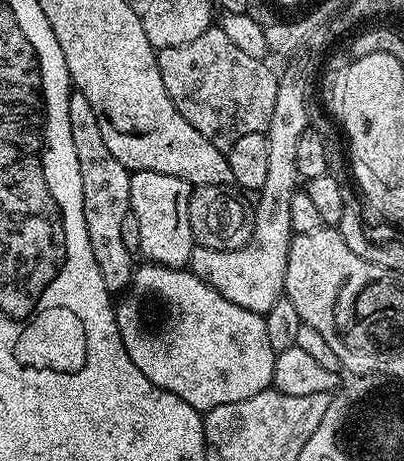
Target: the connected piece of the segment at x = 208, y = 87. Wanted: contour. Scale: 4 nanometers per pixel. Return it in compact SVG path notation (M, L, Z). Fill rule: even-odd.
M209 27L190 43L161 49L157 52L156 62L162 83L166 83L166 91L174 107L178 107L182 119L186 119L186 123L190 123L198 135L206 135L208 142L216 149L227 151L234 143L238 143L238 139L242 139L242 135L267 134L270 115L274 115L274 99L278 99L277 70L272 70L267 60L259 61L244 54L230 39L230 35L226 35L224 28Z

